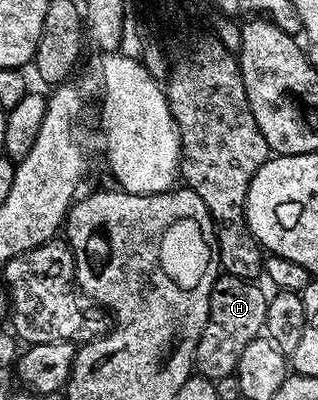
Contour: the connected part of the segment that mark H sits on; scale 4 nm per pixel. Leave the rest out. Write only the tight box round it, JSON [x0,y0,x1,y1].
[194,275,267,382]

